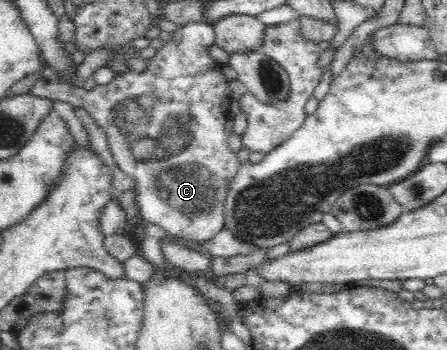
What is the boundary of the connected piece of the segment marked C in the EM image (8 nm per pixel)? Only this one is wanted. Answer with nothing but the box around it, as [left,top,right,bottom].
[29,22,241,245]

